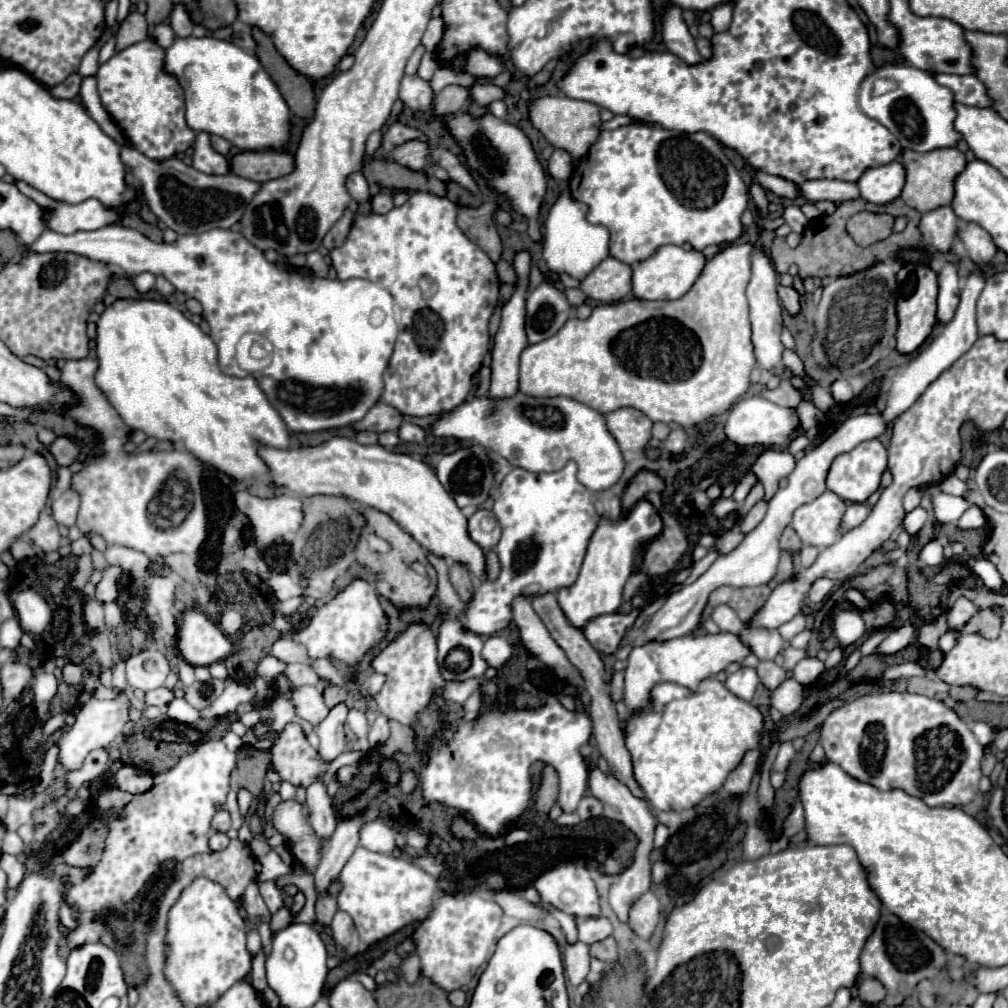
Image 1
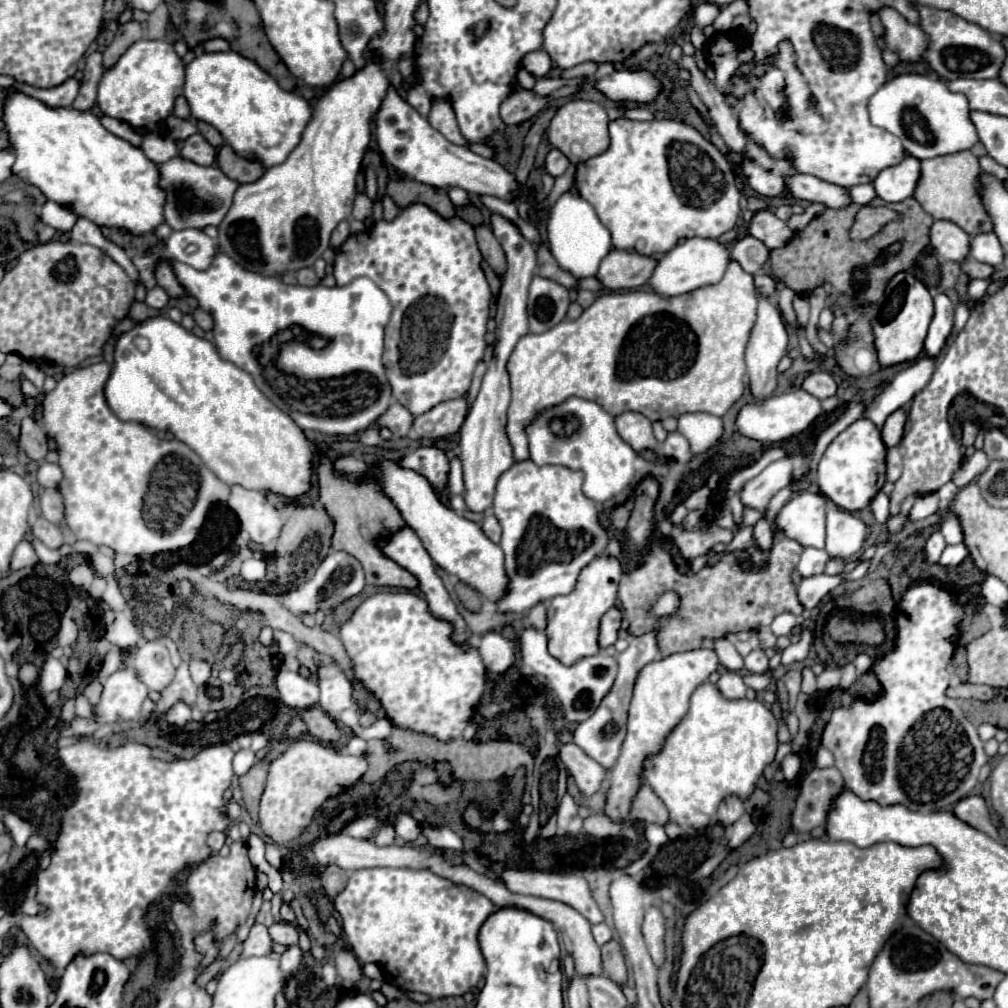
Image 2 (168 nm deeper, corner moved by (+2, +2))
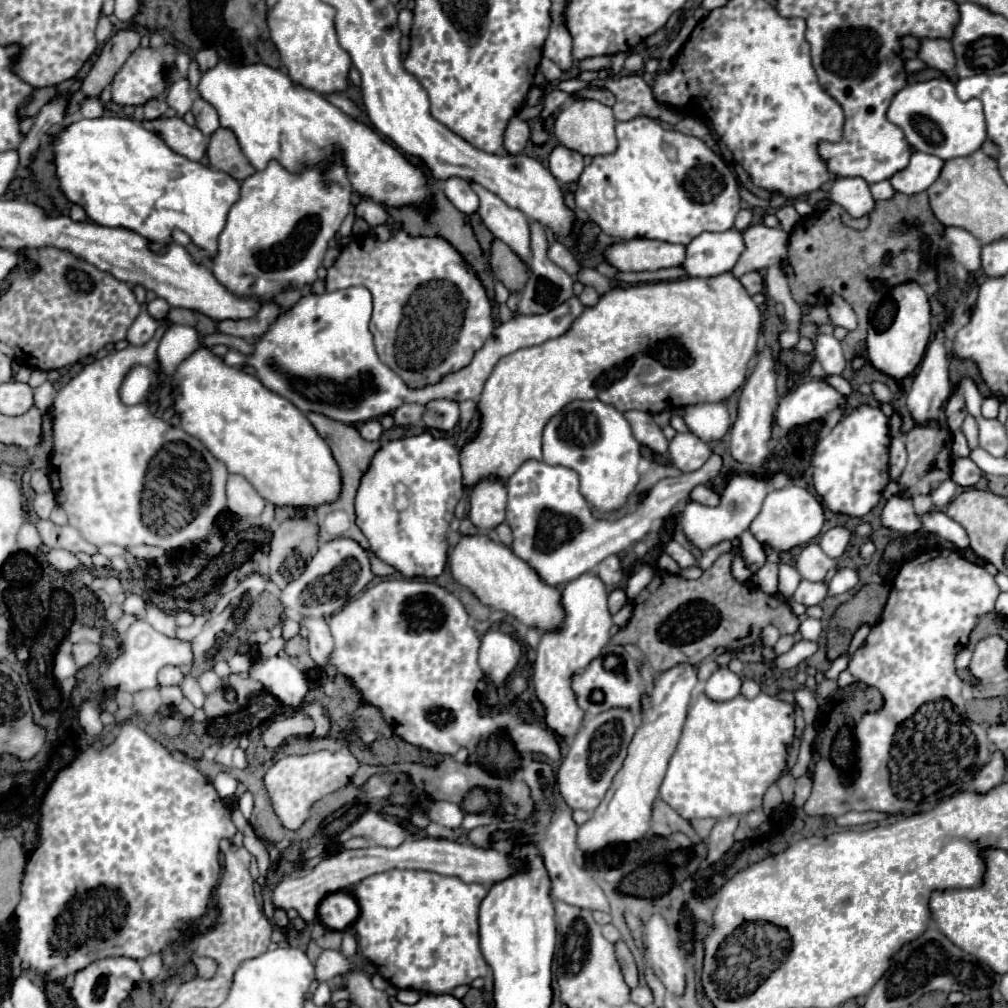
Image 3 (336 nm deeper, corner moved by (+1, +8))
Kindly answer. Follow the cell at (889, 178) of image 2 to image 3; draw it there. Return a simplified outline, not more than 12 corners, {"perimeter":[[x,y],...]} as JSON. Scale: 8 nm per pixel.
{"perimeter":[[913,151],[889,181],[899,193],[921,193],[939,177],[943,159]]}

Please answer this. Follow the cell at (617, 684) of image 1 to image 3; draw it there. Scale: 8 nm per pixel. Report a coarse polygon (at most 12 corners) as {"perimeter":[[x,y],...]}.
{"perimeter":[[637,715],[583,719],[557,771],[571,809],[595,811],[627,755]]}

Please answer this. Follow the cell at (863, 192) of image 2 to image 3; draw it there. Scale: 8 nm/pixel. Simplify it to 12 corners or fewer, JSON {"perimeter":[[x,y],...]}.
{"perimeter":[[889,181],[873,183],[873,199],[891,199],[895,189]]}

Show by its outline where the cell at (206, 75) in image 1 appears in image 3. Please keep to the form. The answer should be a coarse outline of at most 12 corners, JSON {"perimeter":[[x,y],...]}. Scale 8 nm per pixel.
{"perimeter":[[219,59],[197,93],[255,169],[341,149],[389,207],[431,203],[399,149],[279,69]]}

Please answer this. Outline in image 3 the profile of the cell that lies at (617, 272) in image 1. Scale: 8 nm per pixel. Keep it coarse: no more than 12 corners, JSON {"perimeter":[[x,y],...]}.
{"perimeter":[[651,239],[609,245],[603,261],[617,271],[677,267],[685,245]]}

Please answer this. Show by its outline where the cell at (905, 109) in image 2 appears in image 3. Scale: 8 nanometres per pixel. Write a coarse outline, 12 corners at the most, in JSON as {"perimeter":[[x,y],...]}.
{"perimeter":[[945,78],[907,83],[887,121],[909,145],[965,157],[987,137],[979,99]]}

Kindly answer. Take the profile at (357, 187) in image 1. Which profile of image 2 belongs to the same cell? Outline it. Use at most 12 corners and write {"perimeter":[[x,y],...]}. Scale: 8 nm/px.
{"perimeter":[[356,195],[352,217],[364,221],[372,217],[372,201]]}

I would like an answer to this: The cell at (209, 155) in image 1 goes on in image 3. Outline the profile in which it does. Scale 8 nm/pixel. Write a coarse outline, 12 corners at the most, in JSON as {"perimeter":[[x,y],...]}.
{"perimeter":[[183,119],[143,121],[175,153],[201,161],[207,137]]}

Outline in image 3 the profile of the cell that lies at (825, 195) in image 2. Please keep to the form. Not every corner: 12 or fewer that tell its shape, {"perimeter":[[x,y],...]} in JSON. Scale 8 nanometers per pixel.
{"perimeter":[[835,177],[829,199],[851,217],[875,205],[861,177]]}

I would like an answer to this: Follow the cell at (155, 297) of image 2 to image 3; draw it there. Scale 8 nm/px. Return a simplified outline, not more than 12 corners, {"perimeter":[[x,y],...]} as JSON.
{"perimeter":[[161,297],[147,303],[147,311],[153,319],[163,321],[169,303]]}

